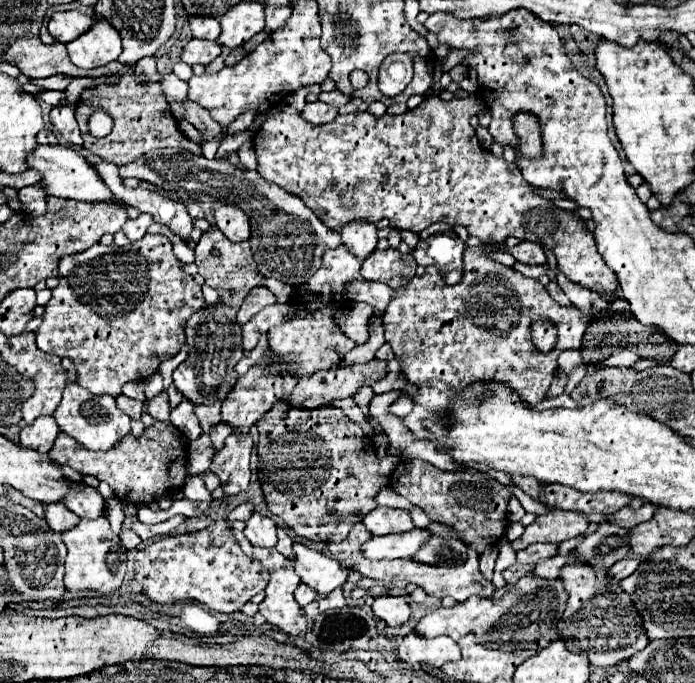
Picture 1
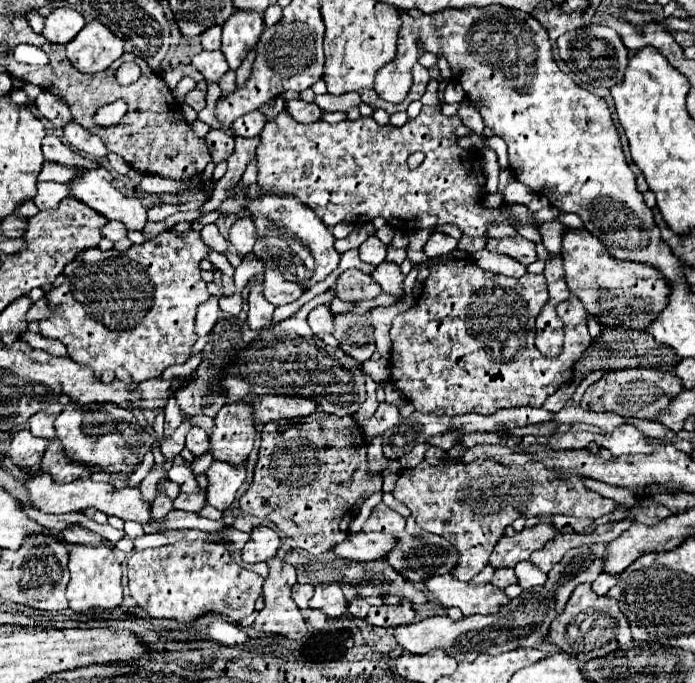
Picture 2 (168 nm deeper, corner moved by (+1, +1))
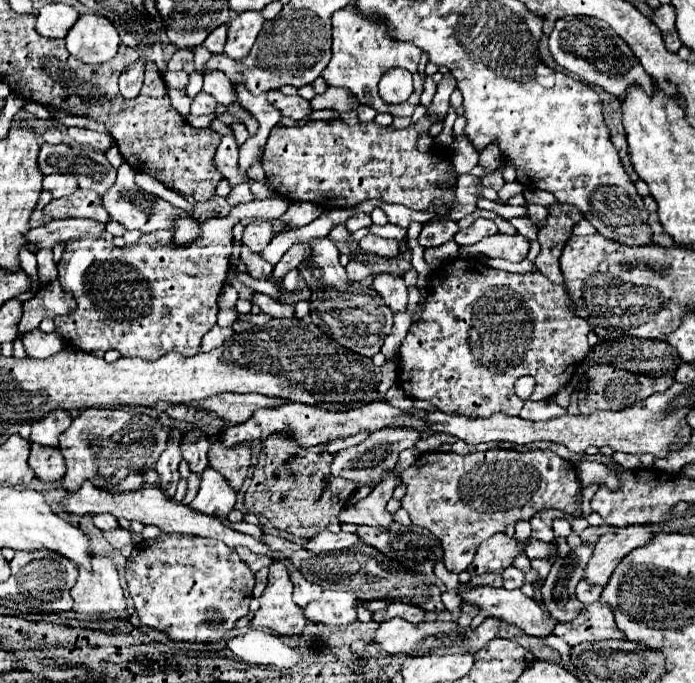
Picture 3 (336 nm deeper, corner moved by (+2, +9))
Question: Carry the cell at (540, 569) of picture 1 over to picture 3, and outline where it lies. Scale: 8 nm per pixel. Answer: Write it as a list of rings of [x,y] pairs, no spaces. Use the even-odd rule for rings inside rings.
[[[556,538],[558,556],[550,568],[542,586],[542,598],[550,616],[558,622],[570,622],[582,610],[582,602],[576,598],[574,588],[584,578],[586,564],[594,552],[594,544],[580,544],[570,550],[564,538]]]

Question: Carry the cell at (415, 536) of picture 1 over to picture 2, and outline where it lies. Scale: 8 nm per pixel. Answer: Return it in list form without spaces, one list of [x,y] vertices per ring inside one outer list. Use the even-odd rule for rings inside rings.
[[[361,532],[361,534],[349,536],[347,540],[335,544],[333,554],[341,560],[357,560],[357,562],[381,560],[393,546],[395,546],[395,540],[387,534]]]

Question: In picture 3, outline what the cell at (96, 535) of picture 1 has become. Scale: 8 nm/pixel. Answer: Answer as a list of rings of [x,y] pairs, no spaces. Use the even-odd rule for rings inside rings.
[[[92,554],[92,570],[78,568],[78,580],[70,590],[70,596],[74,600],[74,610],[80,614],[106,614],[110,610],[124,610],[126,608],[126,598],[124,590],[118,580],[118,570],[116,564],[112,562],[110,556],[100,556]]]

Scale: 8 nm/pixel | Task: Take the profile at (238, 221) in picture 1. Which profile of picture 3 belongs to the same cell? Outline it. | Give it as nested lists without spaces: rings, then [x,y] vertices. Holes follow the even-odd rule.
[[[252,220],[242,234],[242,244],[248,246],[252,252],[260,252],[274,236],[272,224],[268,220]]]

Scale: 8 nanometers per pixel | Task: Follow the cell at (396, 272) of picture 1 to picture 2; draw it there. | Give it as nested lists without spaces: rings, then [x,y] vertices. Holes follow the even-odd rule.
[[[383,262],[377,266],[377,270],[371,274],[371,278],[375,278],[375,282],[381,286],[381,290],[385,294],[391,296],[403,296],[403,280],[405,276],[401,274],[399,266],[393,262]]]

